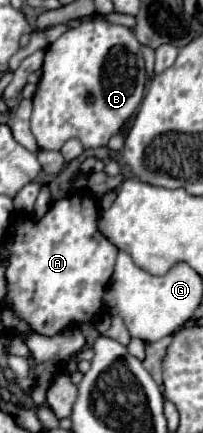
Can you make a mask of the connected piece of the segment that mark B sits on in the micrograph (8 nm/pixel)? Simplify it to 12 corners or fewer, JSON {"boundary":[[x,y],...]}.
{"boundary":[[65,31],[45,53],[31,133],[105,147],[145,95],[133,31]]}

